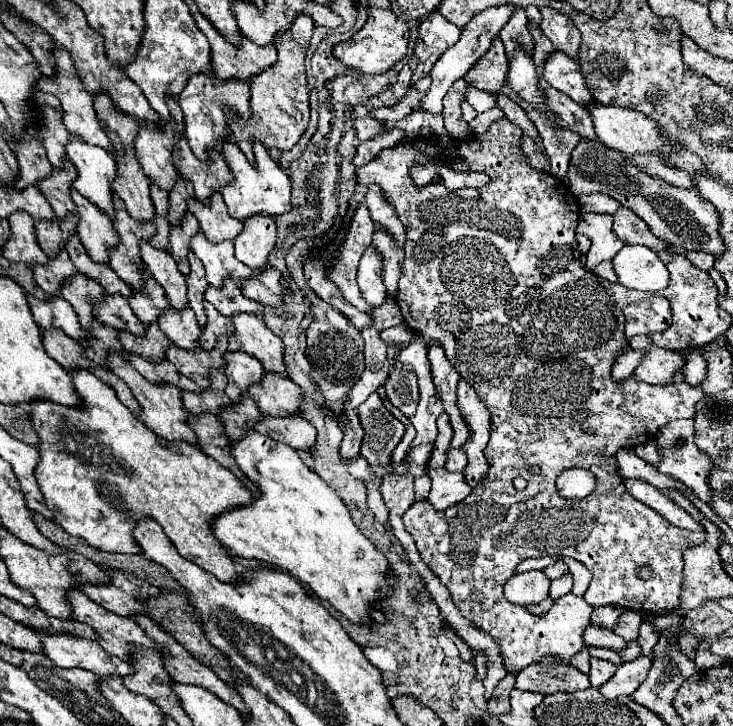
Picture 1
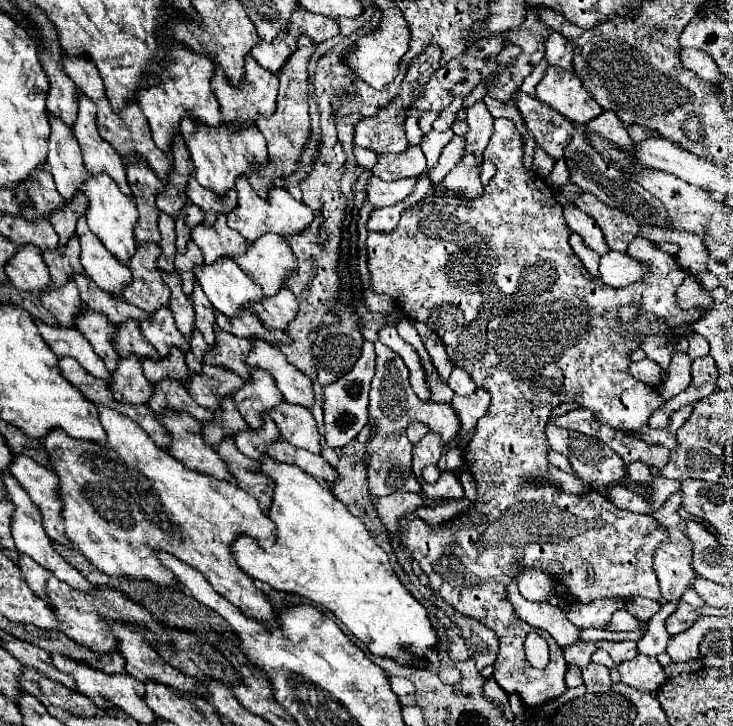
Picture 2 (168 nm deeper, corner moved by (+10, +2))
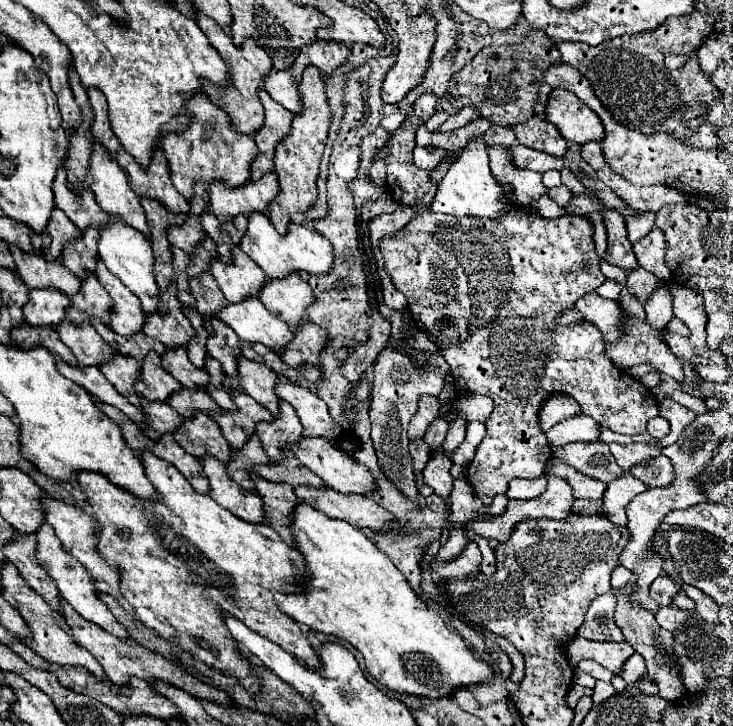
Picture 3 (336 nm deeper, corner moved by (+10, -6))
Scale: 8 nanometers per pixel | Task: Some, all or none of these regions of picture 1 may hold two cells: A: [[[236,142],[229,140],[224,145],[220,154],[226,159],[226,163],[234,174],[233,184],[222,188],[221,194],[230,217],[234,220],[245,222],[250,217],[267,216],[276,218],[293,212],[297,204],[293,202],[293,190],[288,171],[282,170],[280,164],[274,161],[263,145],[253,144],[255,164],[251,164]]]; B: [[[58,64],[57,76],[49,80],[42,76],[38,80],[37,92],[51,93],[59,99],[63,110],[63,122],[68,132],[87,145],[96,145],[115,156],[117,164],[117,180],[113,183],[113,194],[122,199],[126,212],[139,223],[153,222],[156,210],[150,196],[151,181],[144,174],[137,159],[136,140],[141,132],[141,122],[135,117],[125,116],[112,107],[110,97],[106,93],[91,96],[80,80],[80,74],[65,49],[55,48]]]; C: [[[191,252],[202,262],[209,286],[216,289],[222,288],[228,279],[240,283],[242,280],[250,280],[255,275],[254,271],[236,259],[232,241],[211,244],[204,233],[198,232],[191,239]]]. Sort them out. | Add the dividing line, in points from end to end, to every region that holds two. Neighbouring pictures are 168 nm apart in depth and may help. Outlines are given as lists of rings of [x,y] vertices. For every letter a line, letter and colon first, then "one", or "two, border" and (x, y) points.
A: one
B: two, border (93, 96), (94, 112), (113, 143), (115, 155)
C: one

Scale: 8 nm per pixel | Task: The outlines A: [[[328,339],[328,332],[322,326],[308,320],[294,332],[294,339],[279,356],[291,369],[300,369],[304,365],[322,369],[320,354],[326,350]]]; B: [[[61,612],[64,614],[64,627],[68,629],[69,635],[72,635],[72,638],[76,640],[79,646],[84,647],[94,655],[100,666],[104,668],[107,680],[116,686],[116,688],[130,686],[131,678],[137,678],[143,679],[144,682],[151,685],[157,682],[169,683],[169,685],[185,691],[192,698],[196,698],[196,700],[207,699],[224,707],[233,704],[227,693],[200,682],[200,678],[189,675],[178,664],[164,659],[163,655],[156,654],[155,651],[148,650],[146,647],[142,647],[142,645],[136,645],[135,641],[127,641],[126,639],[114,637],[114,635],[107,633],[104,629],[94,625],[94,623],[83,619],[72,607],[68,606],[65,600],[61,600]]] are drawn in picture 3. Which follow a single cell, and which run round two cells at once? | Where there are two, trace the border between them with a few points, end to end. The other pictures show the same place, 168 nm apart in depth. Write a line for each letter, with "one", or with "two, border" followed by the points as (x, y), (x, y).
A: one
B: one

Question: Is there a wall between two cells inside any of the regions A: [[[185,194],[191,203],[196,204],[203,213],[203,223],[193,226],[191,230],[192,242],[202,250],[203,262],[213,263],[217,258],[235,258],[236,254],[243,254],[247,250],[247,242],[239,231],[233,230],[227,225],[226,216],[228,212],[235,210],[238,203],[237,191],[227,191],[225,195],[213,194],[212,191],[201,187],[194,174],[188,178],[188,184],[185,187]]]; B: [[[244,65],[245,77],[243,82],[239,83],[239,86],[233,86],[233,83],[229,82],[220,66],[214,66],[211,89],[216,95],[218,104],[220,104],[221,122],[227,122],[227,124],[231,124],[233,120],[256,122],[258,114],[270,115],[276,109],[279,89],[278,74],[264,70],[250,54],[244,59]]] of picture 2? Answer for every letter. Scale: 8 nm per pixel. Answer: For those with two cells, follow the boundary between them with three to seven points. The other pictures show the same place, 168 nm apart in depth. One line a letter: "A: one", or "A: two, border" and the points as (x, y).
A: two, border (224, 216), (219, 213), (210, 224), (203, 223)
B: one

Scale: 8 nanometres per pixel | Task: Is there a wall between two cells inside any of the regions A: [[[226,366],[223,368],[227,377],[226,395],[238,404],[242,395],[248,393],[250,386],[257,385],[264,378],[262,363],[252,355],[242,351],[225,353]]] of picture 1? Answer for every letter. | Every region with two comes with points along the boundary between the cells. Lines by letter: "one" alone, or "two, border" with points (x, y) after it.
A: one

